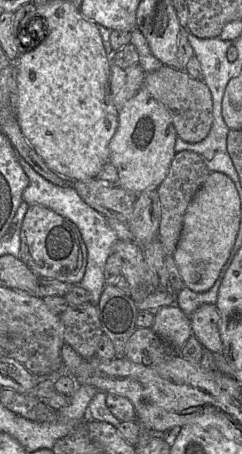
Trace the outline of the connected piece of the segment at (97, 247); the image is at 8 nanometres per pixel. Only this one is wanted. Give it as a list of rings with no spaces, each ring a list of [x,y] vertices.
[[[18,156],[25,174],[29,179],[27,187],[24,189],[22,198],[29,205],[41,204],[56,213],[71,220],[78,227],[85,246],[87,248],[87,264],[84,276],[78,284],[89,293],[89,302],[96,306],[99,302],[105,284],[104,267],[108,256],[112,253],[113,245],[118,237],[108,224],[107,218],[90,207],[77,193],[73,185],[58,186],[46,180],[37,173],[21,156]]]

